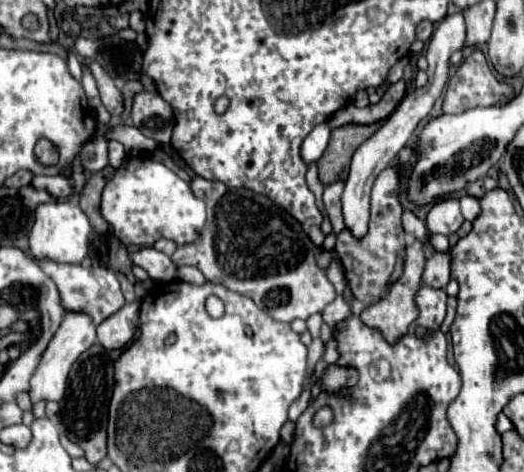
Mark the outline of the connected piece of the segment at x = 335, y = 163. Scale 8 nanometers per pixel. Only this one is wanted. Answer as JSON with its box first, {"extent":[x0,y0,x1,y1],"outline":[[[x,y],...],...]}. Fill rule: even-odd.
{"extent":[318,124,374,184],"outline":[[[346,124],[334,128],[330,134],[330,142],[318,164],[318,176],[322,184],[344,182],[348,176],[348,166],[352,160],[354,150],[374,134],[374,124],[360,126],[360,124]]]}

